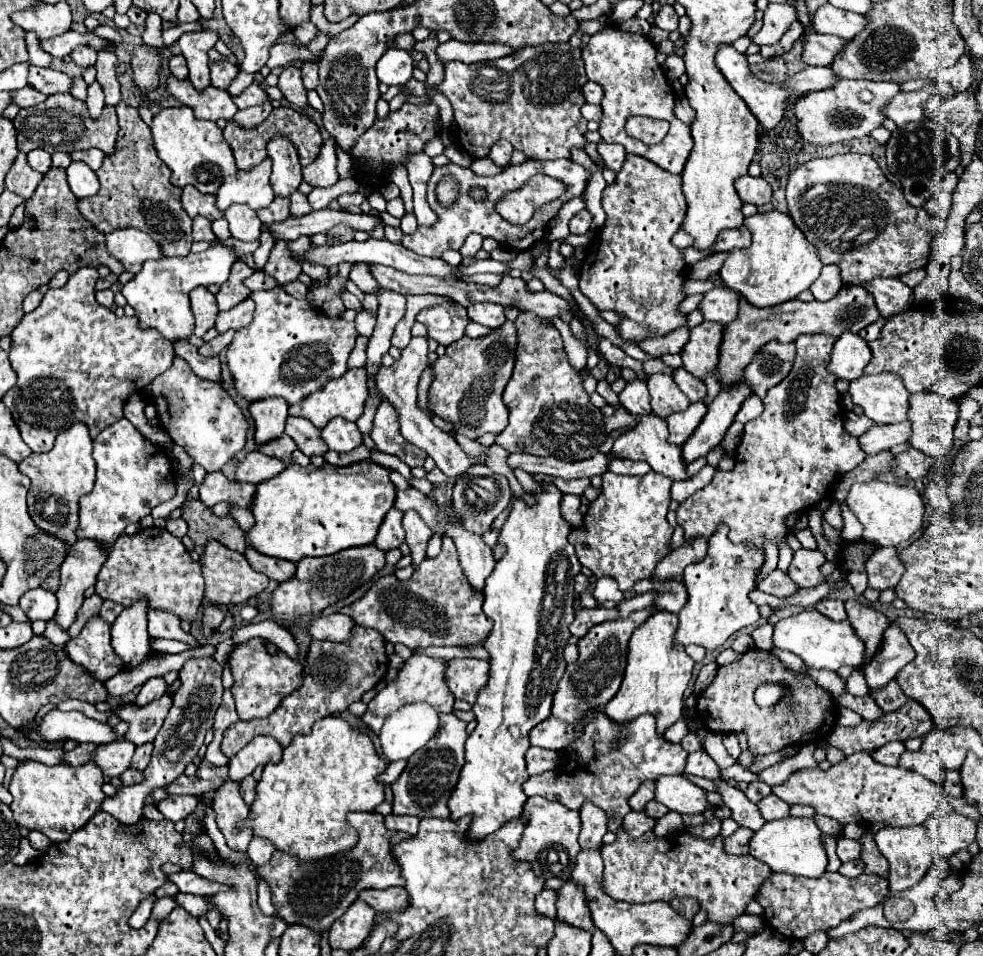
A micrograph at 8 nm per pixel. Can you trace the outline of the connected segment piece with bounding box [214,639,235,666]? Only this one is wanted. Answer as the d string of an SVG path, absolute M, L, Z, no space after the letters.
M227 639L216 646L214 659L221 665L224 666L228 659L231 651L235 647L232 639Z

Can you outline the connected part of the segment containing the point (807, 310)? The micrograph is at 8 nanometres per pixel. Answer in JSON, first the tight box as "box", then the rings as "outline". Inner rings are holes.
{"box":[719,285,881,389],"outline":[[[845,285],[833,299],[819,303],[803,303],[797,299],[791,299],[787,303],[781,303],[777,307],[767,307],[767,309],[757,309],[747,299],[741,297],[739,301],[739,315],[735,321],[725,325],[723,331],[723,341],[721,341],[721,351],[719,351],[719,383],[721,389],[729,389],[731,385],[739,385],[745,379],[745,365],[749,365],[755,355],[761,351],[761,345],[767,345],[769,341],[779,341],[779,343],[789,343],[795,341],[803,333],[827,333],[833,337],[839,337],[845,331],[859,333],[867,325],[875,323],[881,317],[875,299],[869,291],[863,287],[855,285]]]}

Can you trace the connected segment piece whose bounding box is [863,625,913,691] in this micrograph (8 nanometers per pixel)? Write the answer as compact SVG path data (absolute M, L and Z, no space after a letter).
M889 627L885 641L873 661L863 669L865 679L871 691L881 691L889 681L895 679L895 675L913 659L913 647L909 645L907 637L897 629Z

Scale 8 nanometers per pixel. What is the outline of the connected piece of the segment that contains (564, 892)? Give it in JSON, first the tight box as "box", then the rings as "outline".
{"box":[557,881,595,931],"outline":[[[567,881],[559,889],[559,899],[557,899],[557,921],[567,923],[571,927],[579,927],[585,931],[593,931],[595,925],[589,917],[589,907],[585,905],[585,897],[581,897],[581,889]]]}

